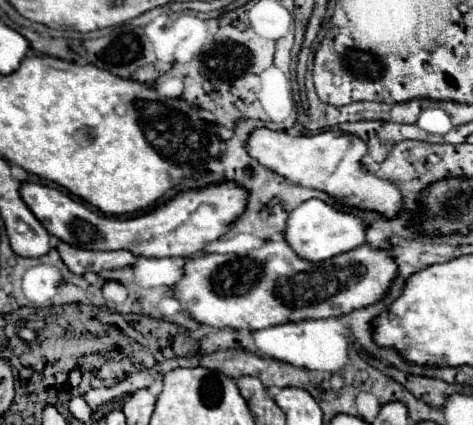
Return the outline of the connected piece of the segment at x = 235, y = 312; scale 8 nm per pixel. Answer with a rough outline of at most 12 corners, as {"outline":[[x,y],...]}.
{"outline":[[285,241],[195,255],[173,297],[257,331],[341,317],[397,275],[361,245],[309,263]]}

